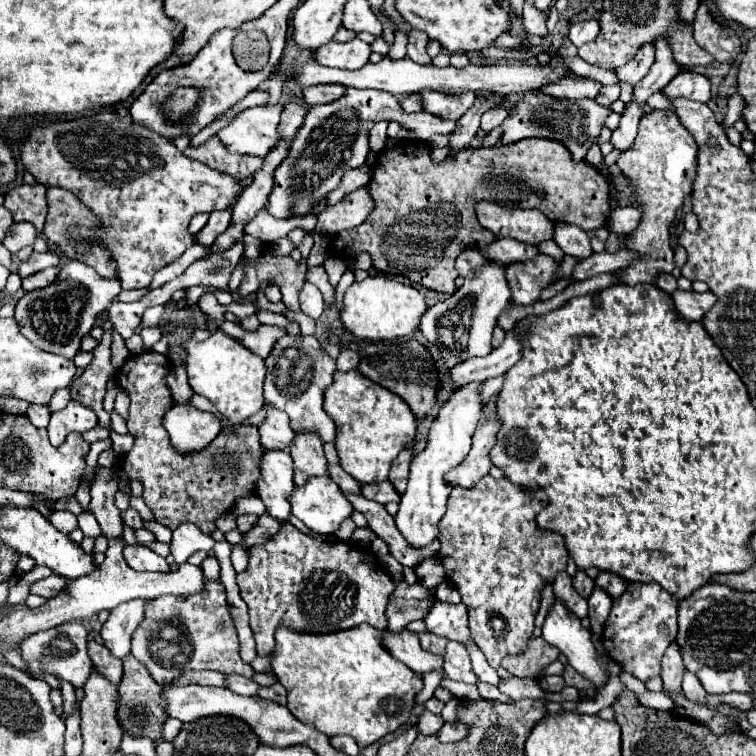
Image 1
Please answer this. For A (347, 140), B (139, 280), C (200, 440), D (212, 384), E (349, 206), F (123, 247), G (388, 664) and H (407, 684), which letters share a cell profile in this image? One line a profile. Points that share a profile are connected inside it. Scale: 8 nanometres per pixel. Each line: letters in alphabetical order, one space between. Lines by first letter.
A
B F
C
D
E
G H

